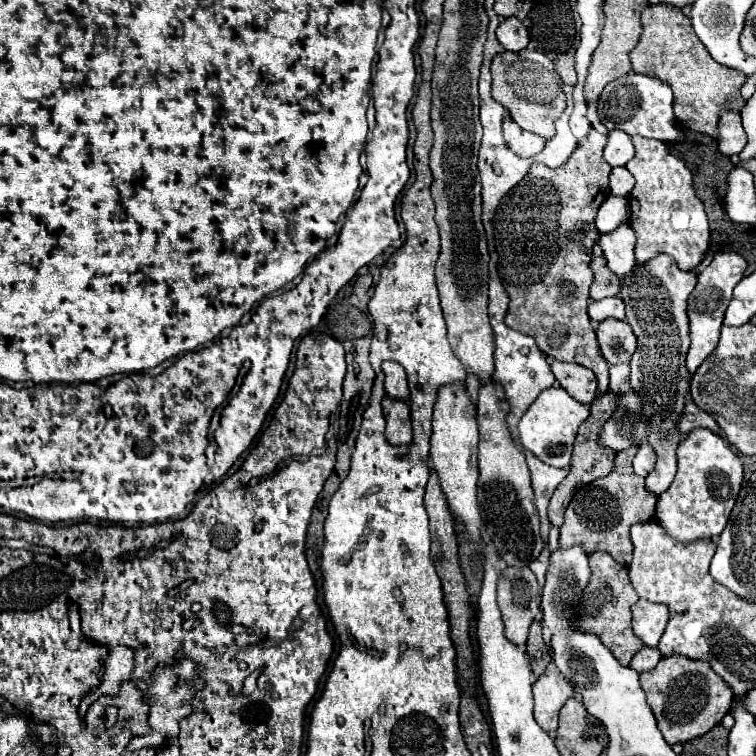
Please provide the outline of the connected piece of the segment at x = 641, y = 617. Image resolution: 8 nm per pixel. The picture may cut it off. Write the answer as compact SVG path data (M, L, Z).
M639 600L633 608L633 632L639 636L645 646L657 646L661 634L665 632L669 610L665 604L653 604L647 600Z

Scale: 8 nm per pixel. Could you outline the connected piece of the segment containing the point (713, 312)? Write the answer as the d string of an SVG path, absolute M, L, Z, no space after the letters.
M717 252L713 256L711 264L699 274L699 282L697 282L695 290L691 292L689 308L687 308L687 314L689 314L689 320L691 320L691 348L689 348L689 354L687 354L687 368L689 368L691 374L695 374L699 364L719 344L719 332L721 332L721 326L723 326L725 310L731 302L733 288L745 276L745 268L747 268L747 262L745 262L743 256L739 256L735 252Z

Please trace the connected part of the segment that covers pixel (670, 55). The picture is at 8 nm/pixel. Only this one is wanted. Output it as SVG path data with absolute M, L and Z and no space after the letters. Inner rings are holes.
M651 4L643 10L641 22L643 34L631 52L633 72L655 76L669 84L673 90L673 110L677 120L689 130L717 138L719 114L723 110L741 110L745 106L739 88L747 76L715 62L711 54L707 54L707 48L699 42L699 38L695 38L695 32L691 30L689 16L685 16L681 8L671 4Z

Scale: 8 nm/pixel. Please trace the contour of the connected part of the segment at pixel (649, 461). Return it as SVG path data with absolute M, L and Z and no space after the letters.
M641 442L639 452L633 458L633 468L639 476L647 476L655 466L655 452L651 452L651 446L647 442Z

